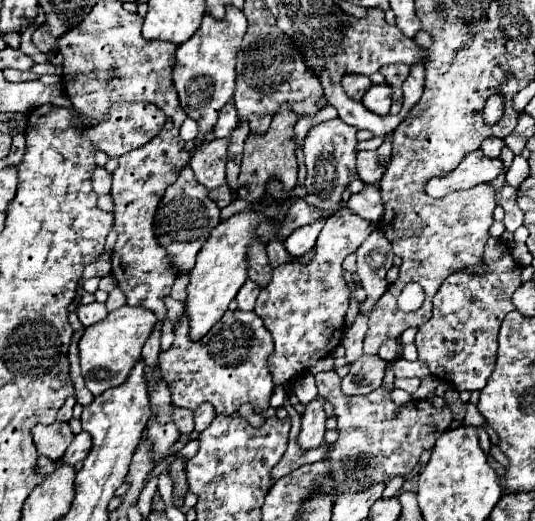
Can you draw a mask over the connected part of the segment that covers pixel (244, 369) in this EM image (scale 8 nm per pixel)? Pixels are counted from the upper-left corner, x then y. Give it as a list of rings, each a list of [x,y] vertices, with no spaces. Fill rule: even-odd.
[[[228,311],[222,317],[222,325],[214,325],[200,341],[188,337],[190,321],[180,317],[174,329],[174,343],[170,349],[160,351],[160,369],[170,385],[172,401],[176,407],[196,409],[202,403],[212,403],[216,413],[230,415],[238,411],[242,403],[252,403],[256,413],[262,413],[270,405],[274,391],[272,373],[268,369],[268,355],[272,353],[272,335],[256,313]]]

